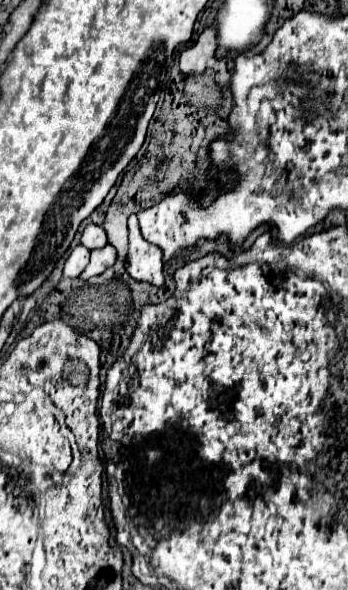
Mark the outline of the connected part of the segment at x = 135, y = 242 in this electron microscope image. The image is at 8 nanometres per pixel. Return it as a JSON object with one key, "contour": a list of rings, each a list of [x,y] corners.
{"contour":[[[136,215],[128,217],[128,257],[126,257],[126,273],[144,283],[152,283],[156,287],[164,285],[164,273],[162,273],[162,251],[144,241],[140,235],[138,219]]]}

